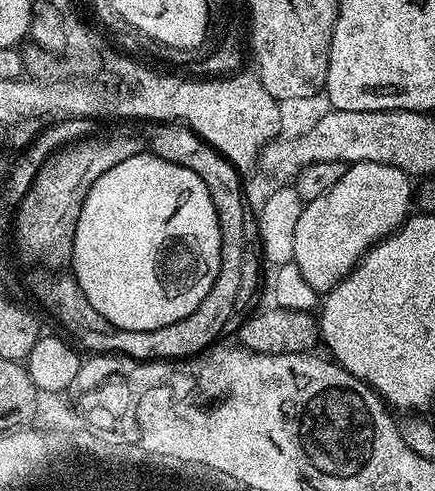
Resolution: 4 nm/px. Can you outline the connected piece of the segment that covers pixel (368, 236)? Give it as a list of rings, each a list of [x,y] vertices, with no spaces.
[[[377,161],[350,164],[341,181],[333,185],[333,189],[321,193],[321,197],[306,200],[301,217],[297,217],[297,234],[293,237],[293,262],[314,291],[332,291],[355,268],[368,247],[374,247],[403,226],[403,221],[408,218],[412,207],[412,176],[406,175],[393,165],[381,165]]]

